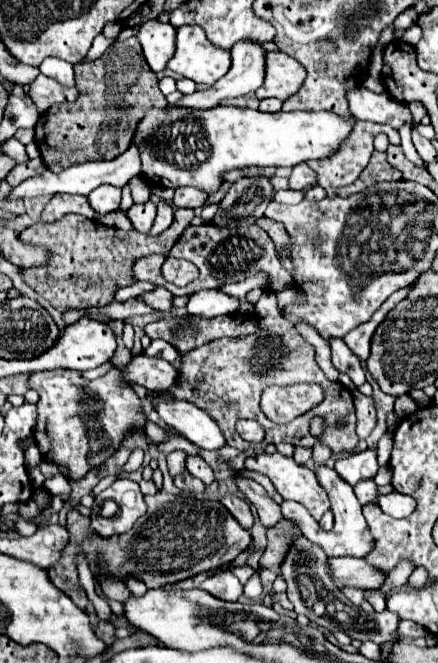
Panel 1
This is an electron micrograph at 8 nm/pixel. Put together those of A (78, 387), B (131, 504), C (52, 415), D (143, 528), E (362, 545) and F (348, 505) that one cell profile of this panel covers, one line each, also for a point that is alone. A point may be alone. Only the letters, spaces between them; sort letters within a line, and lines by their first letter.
A C
B
D
E F

